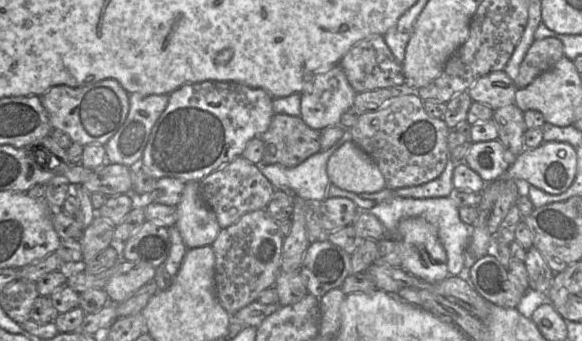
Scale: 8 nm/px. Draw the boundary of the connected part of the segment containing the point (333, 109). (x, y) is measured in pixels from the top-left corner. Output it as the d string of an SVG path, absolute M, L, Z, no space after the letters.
M340 65L318 74L313 83L301 93L301 119L312 129L322 130L340 123L342 115L353 106L356 92Z

